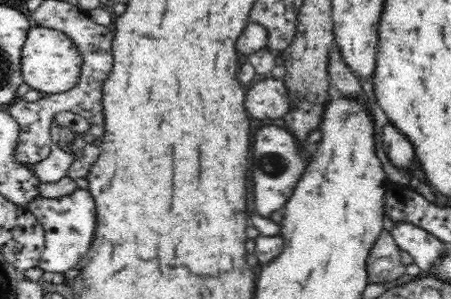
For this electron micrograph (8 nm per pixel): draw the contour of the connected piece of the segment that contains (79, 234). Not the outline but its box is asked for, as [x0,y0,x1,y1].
[26,189,96,274]

